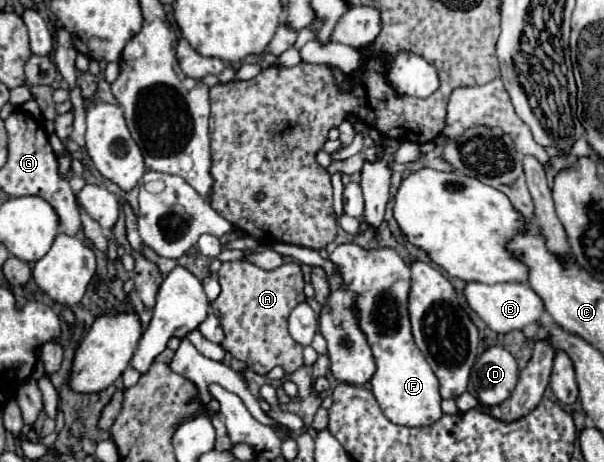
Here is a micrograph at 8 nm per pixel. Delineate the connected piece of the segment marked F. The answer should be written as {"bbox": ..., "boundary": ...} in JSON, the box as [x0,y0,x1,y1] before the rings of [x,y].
{"bbox":[330,244,442,426],"boundary":[[[338,244],[330,260],[340,274],[342,286],[356,294],[358,326],[362,328],[376,362],[376,372],[370,380],[386,418],[400,426],[428,426],[442,416],[438,378],[418,352],[408,318],[410,268],[394,248],[364,248],[358,244]]]}

